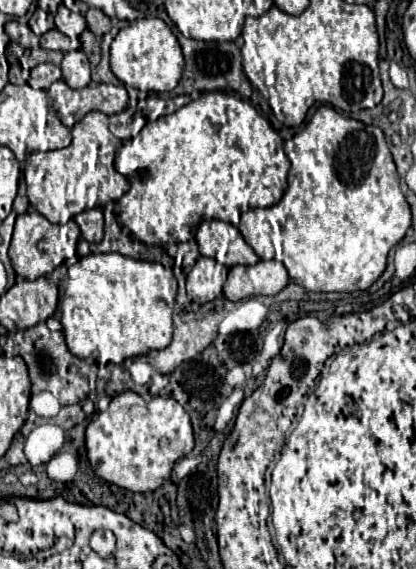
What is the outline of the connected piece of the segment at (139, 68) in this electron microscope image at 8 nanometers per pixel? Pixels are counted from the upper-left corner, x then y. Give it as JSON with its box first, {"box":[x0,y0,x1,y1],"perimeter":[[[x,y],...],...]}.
{"box":[110,18,184,92],"perimeter":[[[144,18],[122,28],[110,46],[110,70],[124,84],[144,92],[168,92],[172,90],[184,68],[182,48],[174,32],[160,18]]]}

